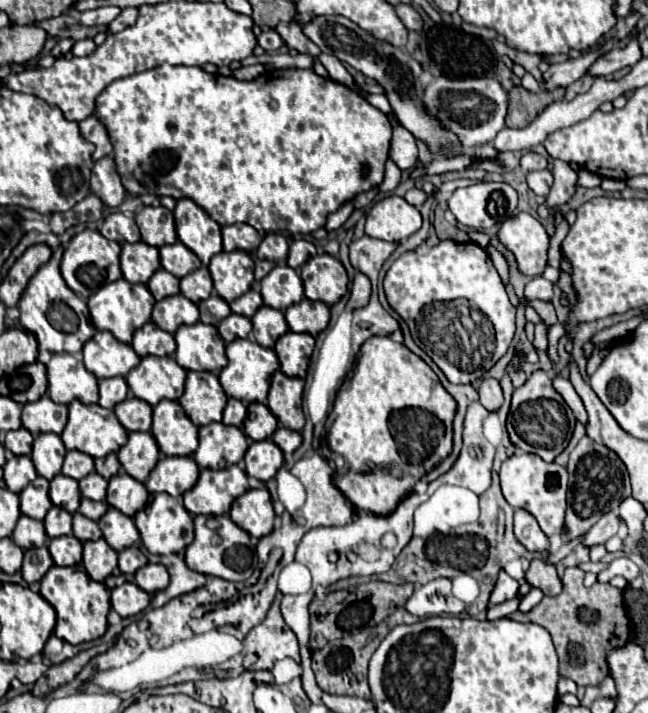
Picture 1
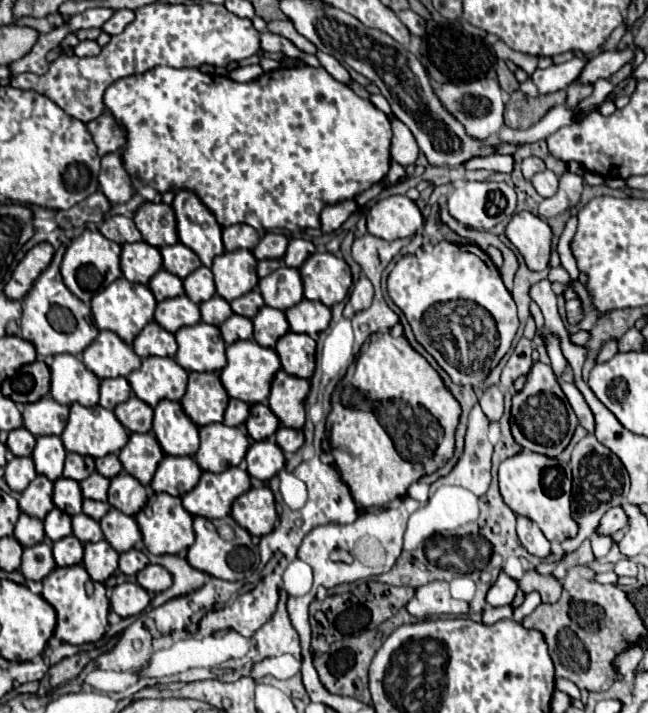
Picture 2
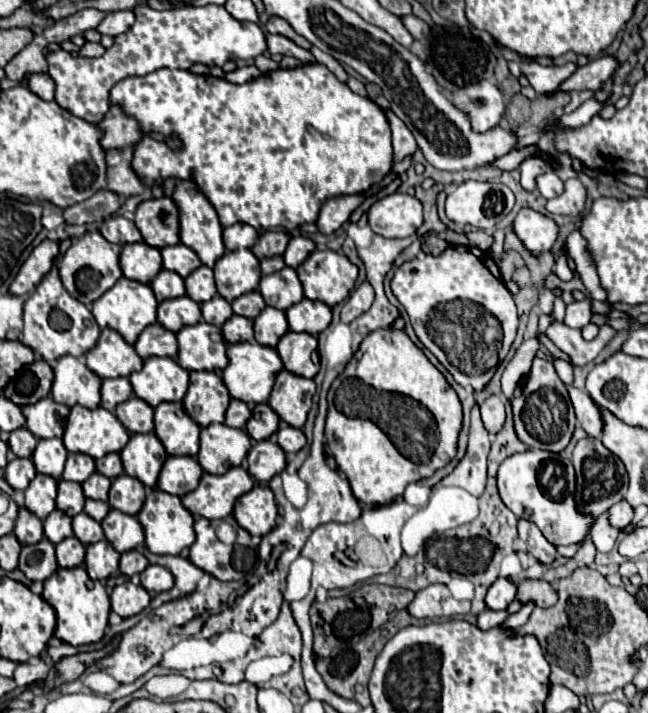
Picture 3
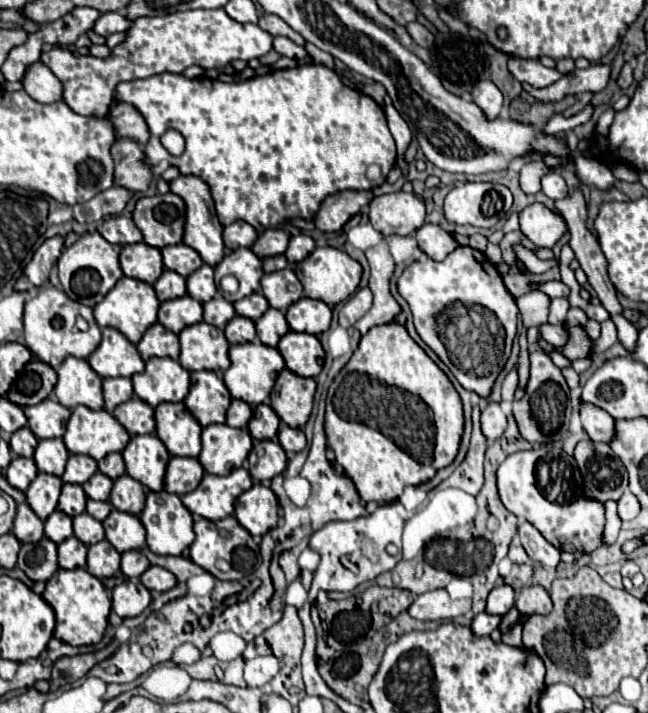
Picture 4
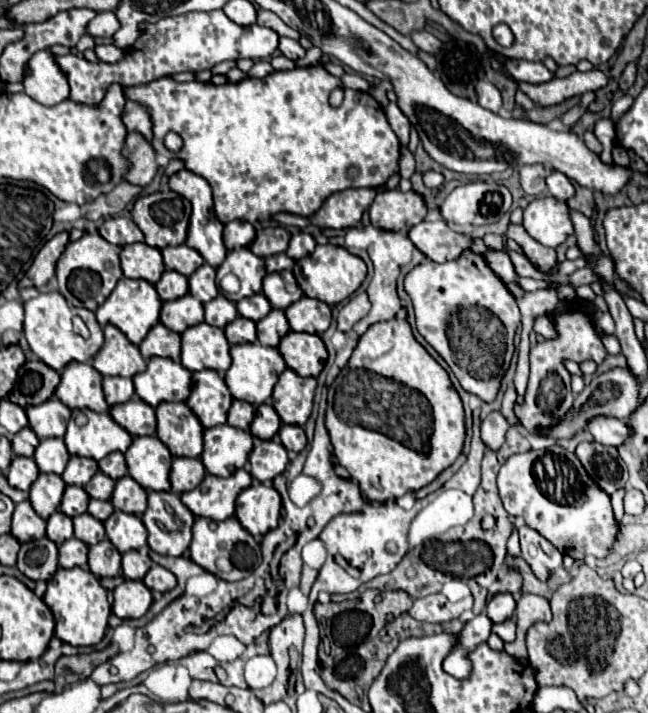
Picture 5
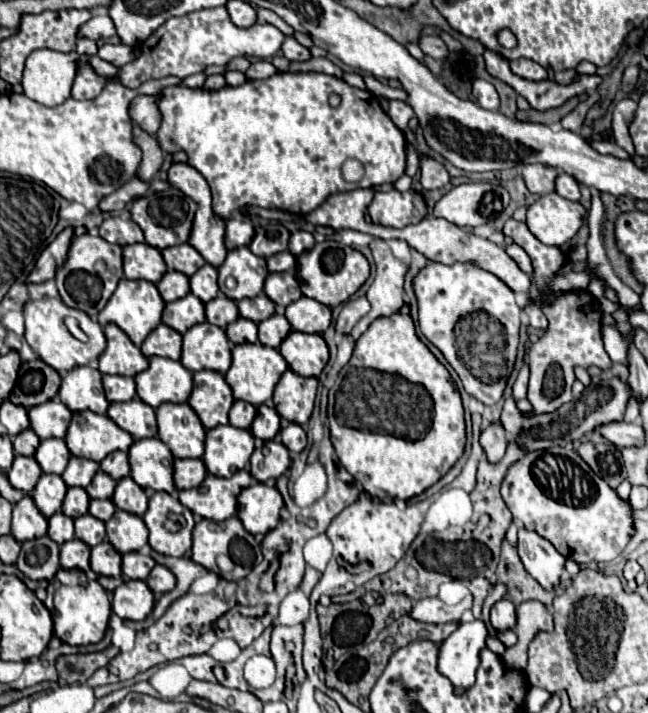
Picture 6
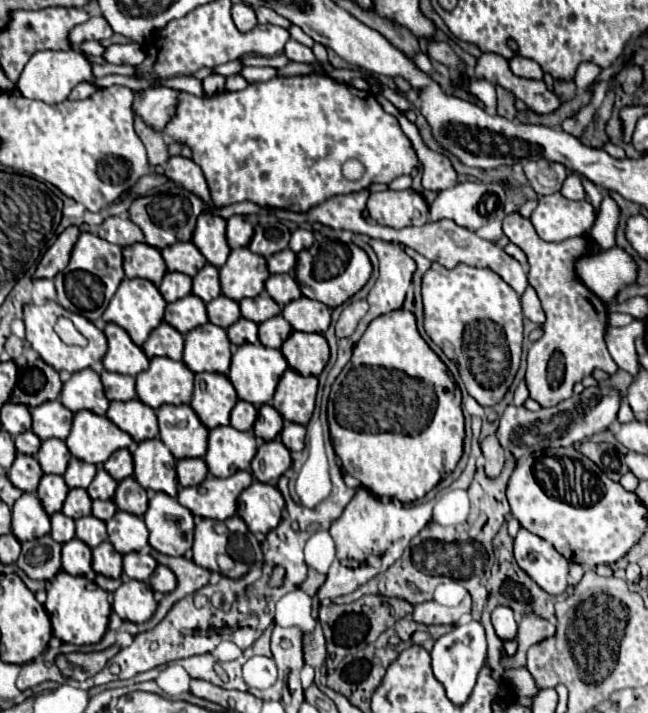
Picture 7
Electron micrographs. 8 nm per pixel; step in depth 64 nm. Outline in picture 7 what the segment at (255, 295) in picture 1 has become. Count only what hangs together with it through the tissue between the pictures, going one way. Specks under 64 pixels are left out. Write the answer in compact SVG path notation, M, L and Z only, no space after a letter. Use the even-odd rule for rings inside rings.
M262 292L262 294L256 296L256 298L244 298L244 300L238 302L238 304L240 304L242 316L248 318L248 320L252 320L252 322L256 322L256 324L264 322L266 318L272 318L272 316L280 314L278 304L276 304L266 292Z

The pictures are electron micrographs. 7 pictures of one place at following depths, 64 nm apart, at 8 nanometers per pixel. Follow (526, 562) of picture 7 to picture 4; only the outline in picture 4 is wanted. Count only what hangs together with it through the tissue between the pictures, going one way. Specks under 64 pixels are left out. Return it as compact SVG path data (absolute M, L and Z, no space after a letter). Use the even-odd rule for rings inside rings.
M522 522L518 526L518 536L526 554L544 566L556 566L560 562L560 550L556 550L530 522Z

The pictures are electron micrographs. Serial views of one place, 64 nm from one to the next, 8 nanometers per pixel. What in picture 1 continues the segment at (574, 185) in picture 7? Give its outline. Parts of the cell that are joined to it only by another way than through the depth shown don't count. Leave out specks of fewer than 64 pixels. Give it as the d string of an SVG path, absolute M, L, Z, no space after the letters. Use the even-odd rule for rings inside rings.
M536 170L536 172L528 172L526 174L526 182L530 186L530 190L538 196L546 196L546 190L550 190L550 182L552 182L552 174L550 170Z

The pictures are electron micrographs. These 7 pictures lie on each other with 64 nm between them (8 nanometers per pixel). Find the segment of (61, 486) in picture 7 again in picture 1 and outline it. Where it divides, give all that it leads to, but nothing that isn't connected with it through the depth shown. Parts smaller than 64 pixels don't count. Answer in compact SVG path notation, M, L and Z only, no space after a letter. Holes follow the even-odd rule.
M38 476L20 492L20 510L22 514L34 520L42 520L50 508L52 508L52 502L48 496L48 480Z

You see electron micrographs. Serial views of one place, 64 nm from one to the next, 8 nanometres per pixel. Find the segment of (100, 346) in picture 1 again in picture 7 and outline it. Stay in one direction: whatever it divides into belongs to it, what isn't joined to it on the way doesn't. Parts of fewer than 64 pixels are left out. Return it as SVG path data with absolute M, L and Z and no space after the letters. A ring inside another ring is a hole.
M106 324L104 334L108 338L108 352L102 358L102 366L108 372L136 376L148 368L150 360L146 354L130 340L126 330L116 324Z

